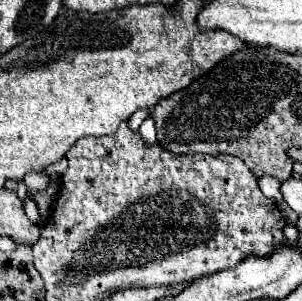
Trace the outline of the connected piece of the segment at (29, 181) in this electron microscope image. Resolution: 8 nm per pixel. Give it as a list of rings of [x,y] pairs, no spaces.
[[[39,171],[39,173],[27,173],[23,177],[23,183],[27,185],[27,189],[45,189],[47,181],[49,179],[47,179],[47,175],[43,171]]]

